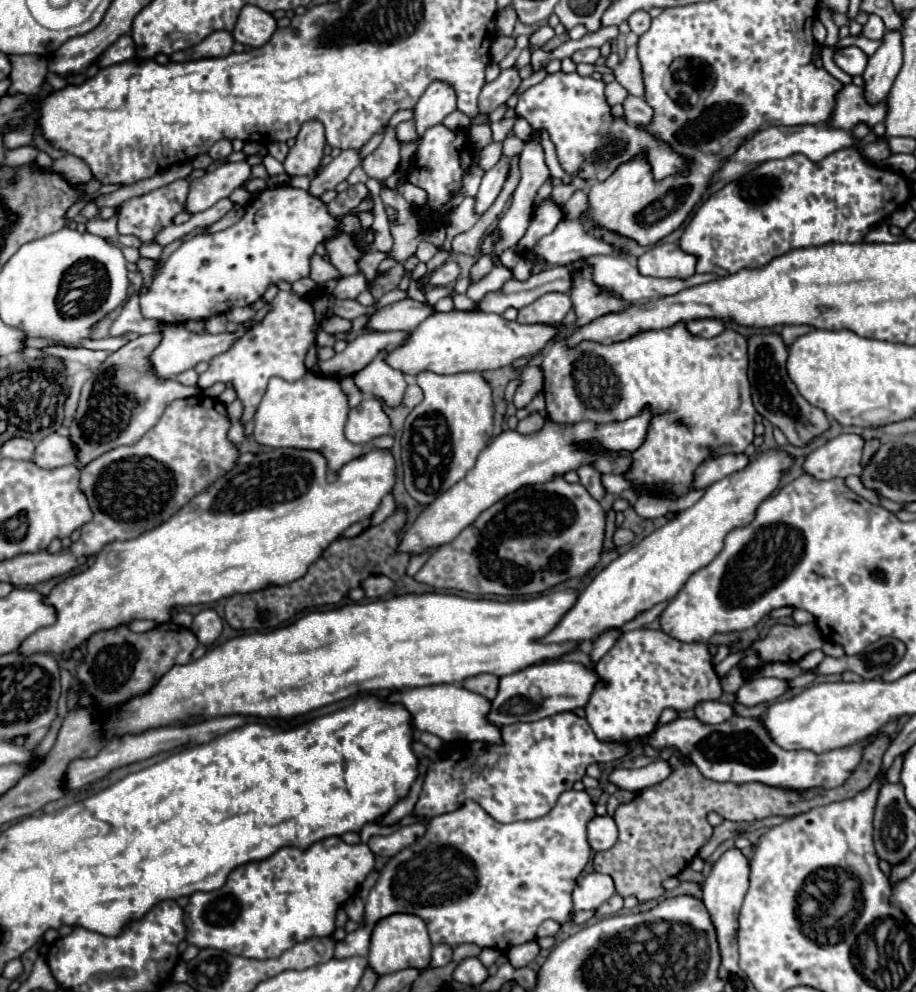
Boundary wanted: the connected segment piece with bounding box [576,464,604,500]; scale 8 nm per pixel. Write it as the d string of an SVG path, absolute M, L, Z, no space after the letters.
M590 464L580 466L576 472L578 472L578 476L580 476L580 484L588 490L588 494L590 494L594 500L602 500L604 488L602 488L602 484L600 484L600 472L594 470Z

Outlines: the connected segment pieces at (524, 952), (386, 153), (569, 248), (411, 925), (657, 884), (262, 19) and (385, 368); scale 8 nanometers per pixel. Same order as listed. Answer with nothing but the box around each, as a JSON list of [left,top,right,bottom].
[[508,938,540,968],[362,110,412,180],[514,220,616,280],[368,914,432,976],[592,734,890,904],[232,6,278,48],[352,350,408,408]]

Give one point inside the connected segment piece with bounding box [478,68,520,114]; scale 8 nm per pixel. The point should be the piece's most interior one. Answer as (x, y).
(496, 93)

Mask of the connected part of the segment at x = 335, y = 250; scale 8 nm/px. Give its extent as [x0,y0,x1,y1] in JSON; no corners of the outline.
[326,236,362,278]

